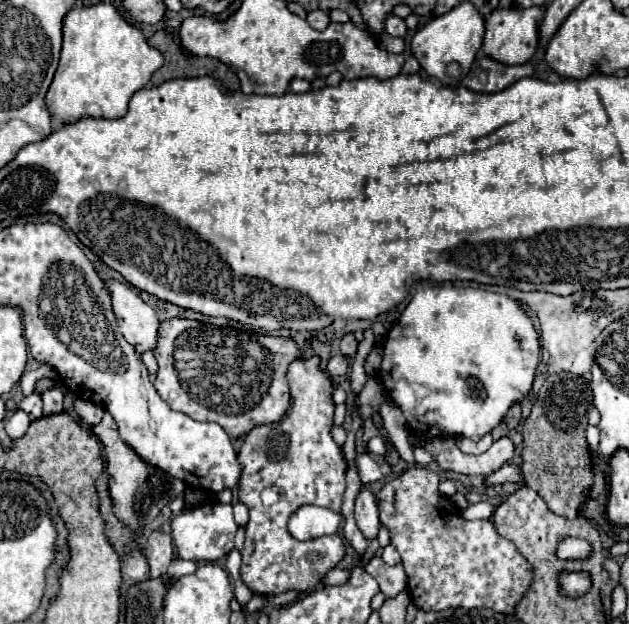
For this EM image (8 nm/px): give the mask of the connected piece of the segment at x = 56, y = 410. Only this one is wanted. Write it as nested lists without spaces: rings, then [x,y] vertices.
[[[52,388],[48,392],[42,394],[42,400],[44,400],[44,414],[50,416],[50,414],[60,414],[64,410],[64,396],[60,390]]]

